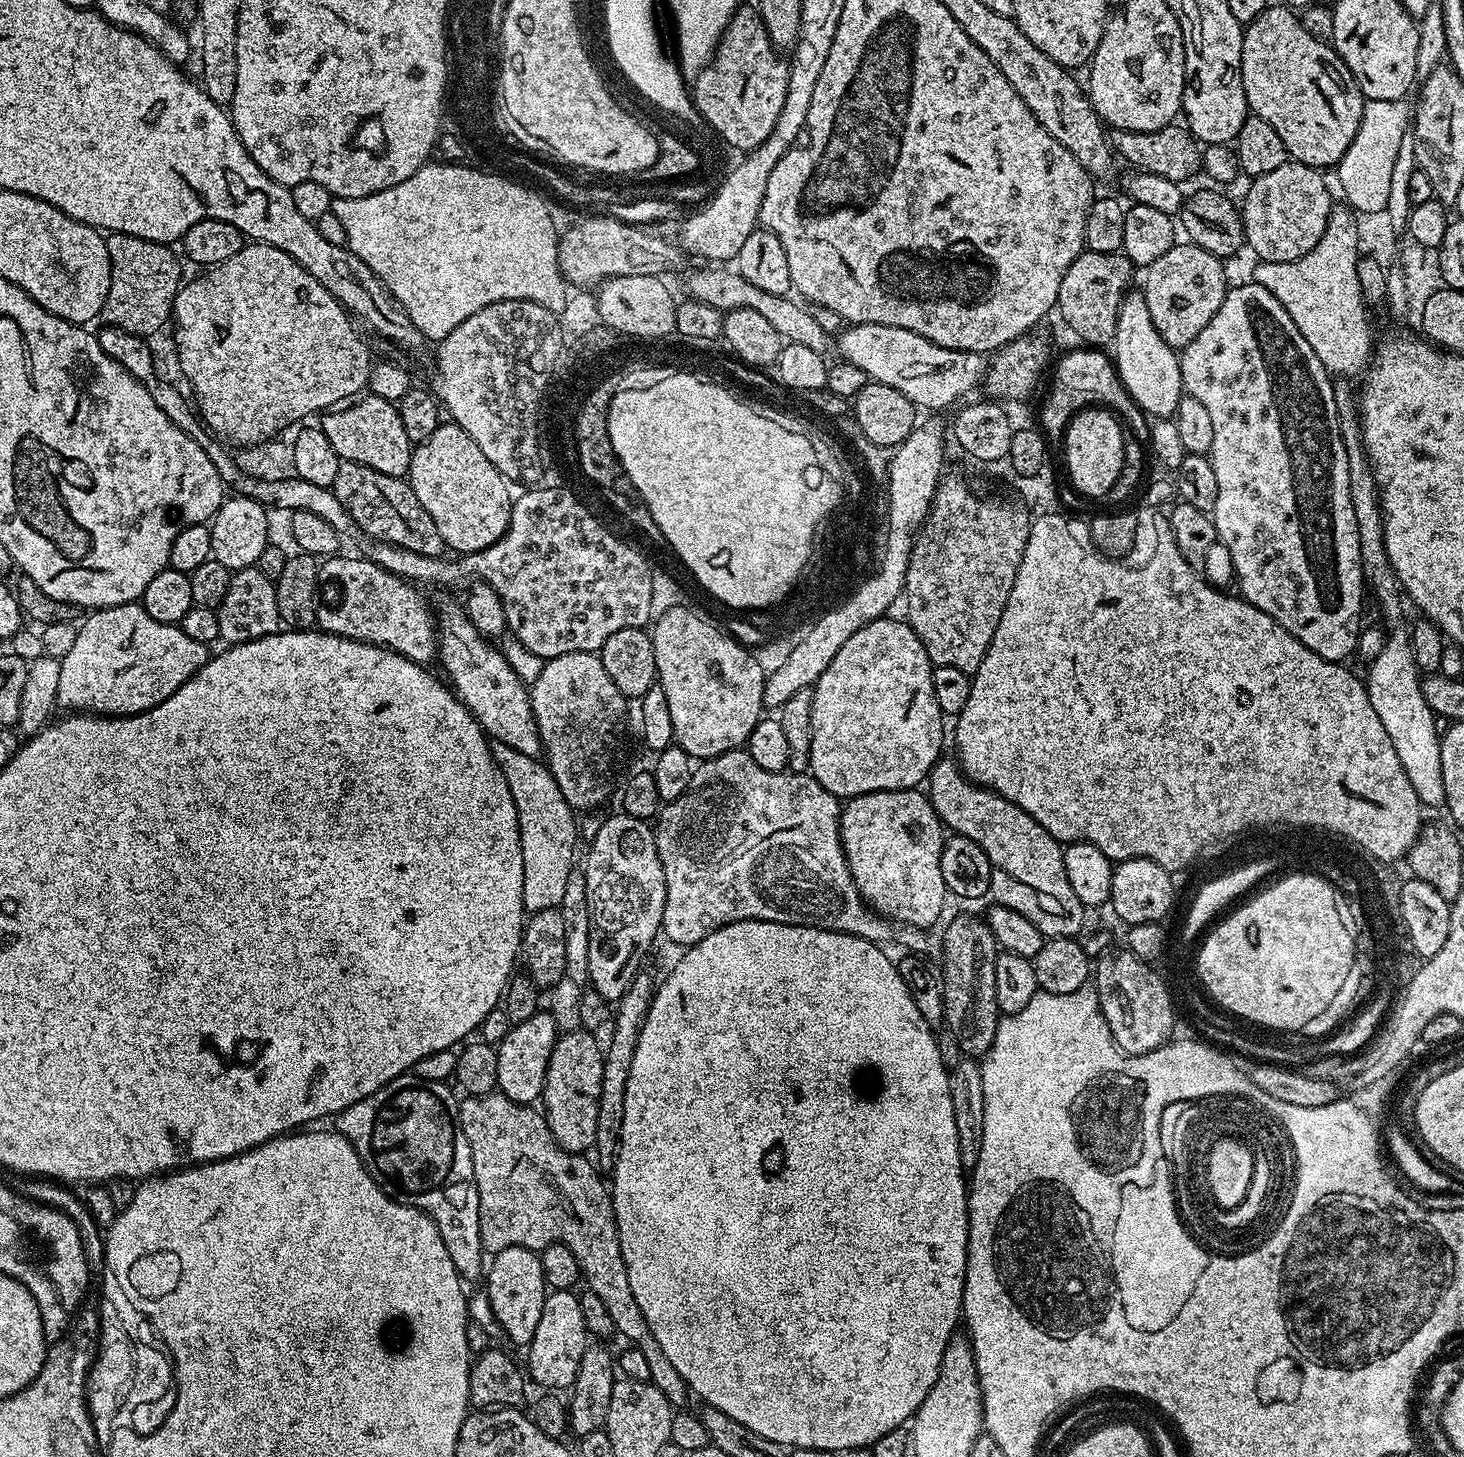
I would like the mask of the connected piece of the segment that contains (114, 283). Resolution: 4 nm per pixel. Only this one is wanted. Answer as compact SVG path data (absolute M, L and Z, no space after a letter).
M113 232L107 237L108 253L112 263L110 294L102 313L105 325L121 328L135 336L147 338L154 330L165 327L172 316L172 303L182 287L181 257L172 253L167 244L134 238L130 234Z

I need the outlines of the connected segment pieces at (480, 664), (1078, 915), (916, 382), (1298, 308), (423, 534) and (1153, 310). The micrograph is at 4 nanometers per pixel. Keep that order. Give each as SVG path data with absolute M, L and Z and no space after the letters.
M459 603L442 605L434 619L438 629L438 664L440 660L441 666L448 671L451 687L473 718L493 741L505 743L521 754L539 757L542 745L529 685L511 669L501 649L474 630L474 622Z
M941 758L936 761L926 777L926 795L945 829L978 842L978 846L986 850L986 858L990 858L993 870L1012 879L993 879L990 896L995 903L1018 910L1022 918L1030 918L1045 938L1076 938L1081 935L1079 932L1084 924L1086 909L1082 902L1078 902L1078 894L1074 894L1070 878L1066 878L1061 841L1054 839L1014 802L972 783L955 759Z
M854 324L845 327L838 336L838 350L839 346L844 355L841 357L858 366L869 381L894 386L894 390L906 394L920 410L948 408L955 400L963 401L963 396L983 381L989 365L979 352L950 350L898 326Z
M1336 206L1329 214L1325 233L1308 254L1296 261L1257 263L1251 276L1255 283L1270 290L1270 294L1282 302L1286 314L1294 318L1294 326L1302 330L1302 338L1310 342L1310 350L1318 354L1322 366L1333 377L1359 377L1374 355L1369 305L1358 282L1356 264L1361 259L1357 213L1348 206Z
M346 460L338 466L331 490L367 539L397 544L412 550L414 554L445 555L446 545L442 534L438 534L438 526L434 526L430 514L422 510L422 502L418 502L407 479L382 474L378 470L370 470L370 466Z
M1177 242L1158 262L1147 265L1142 291L1146 306L1150 306L1150 322L1154 322L1154 330L1162 334L1171 348L1182 350L1194 342L1206 322L1218 314L1230 287L1224 264L1221 257L1202 250L1197 244Z

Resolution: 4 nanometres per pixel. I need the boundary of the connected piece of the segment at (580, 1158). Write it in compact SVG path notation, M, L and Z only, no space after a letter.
M499 1094L468 1096L461 1099L459 1105L460 1128L466 1134L466 1142L470 1142L470 1158L474 1162L474 1182L478 1186L478 1222L485 1253L495 1254L510 1246L543 1250L551 1244L561 1244L569 1248L574 1258L578 1258L587 1291L602 1298L616 1332L624 1335L629 1345L642 1350L650 1365L650 1382L658 1386L662 1394L666 1394L673 1409L687 1409L690 1397L688 1383L682 1374L678 1374L678 1370L674 1370L674 1366L670 1366L670 1358L666 1358L662 1346L658 1346L658 1338L654 1338L630 1290L630 1277L626 1274L626 1262L622 1258L622 1246L616 1229L616 1215L612 1209L612 1194L609 1185L600 1181L602 1176L597 1165L591 1159L588 1161L587 1155L570 1153L560 1148L548 1129L543 1111L535 1107L519 1104Z

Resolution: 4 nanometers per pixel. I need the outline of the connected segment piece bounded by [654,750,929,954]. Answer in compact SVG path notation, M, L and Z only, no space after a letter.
M733 750L723 752L721 756L711 756L709 760L695 765L690 786L679 796L677 800L669 800L663 805L660 817L654 820L656 833L656 845L658 846L658 858L662 858L662 870L666 874L666 906L664 907L664 922L662 925L663 939L668 939L672 944L684 944L691 946L702 942L706 934L714 934L727 924L733 924L739 920L765 920L766 922L778 922L779 924L797 924L807 928L821 928L831 932L841 932L857 936L863 940L871 940L873 944L883 945L884 940L893 936L898 943L912 954L924 954L928 948L929 933L923 928L909 928L897 926L893 921L875 913L860 898L860 891L856 888L854 878L850 874L850 866L844 857L844 847L840 841L840 814L841 801L834 794L830 794L816 781L815 776L802 772L771 772L762 770L754 758L746 750Z

